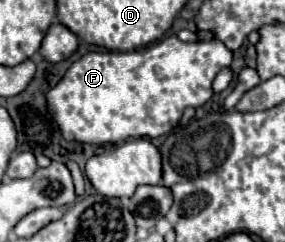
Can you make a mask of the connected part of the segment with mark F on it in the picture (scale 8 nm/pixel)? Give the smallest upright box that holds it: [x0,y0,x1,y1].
[47,35,231,145]

